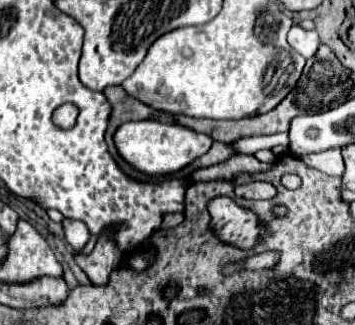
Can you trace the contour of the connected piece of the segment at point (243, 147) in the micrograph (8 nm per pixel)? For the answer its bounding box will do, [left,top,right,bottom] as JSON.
[233,132,288,155]

